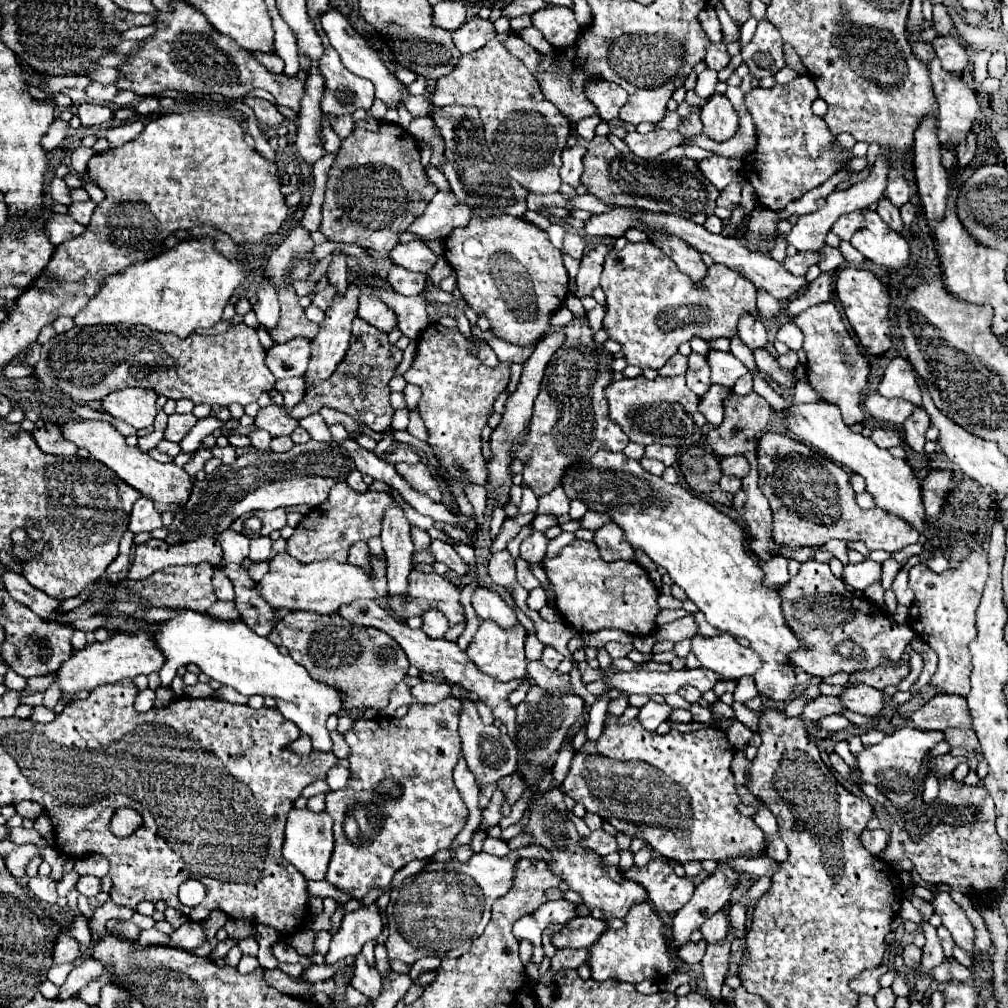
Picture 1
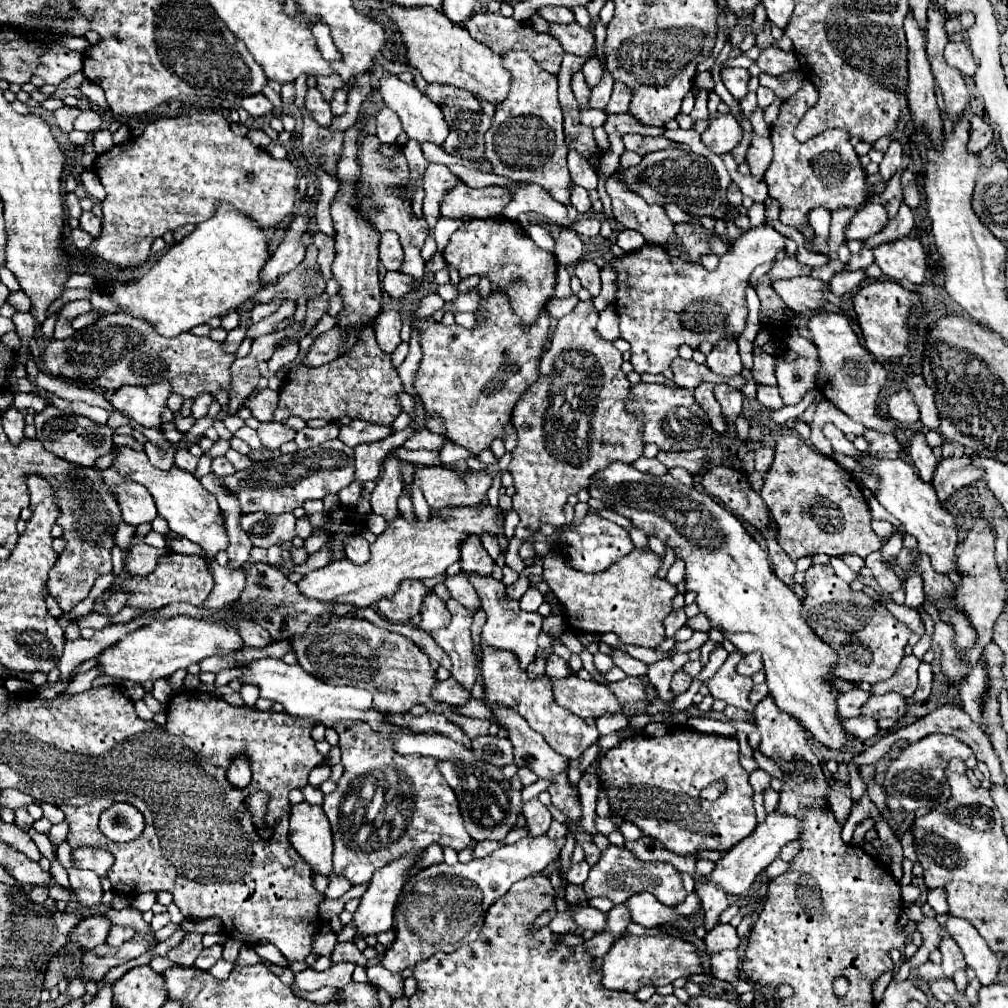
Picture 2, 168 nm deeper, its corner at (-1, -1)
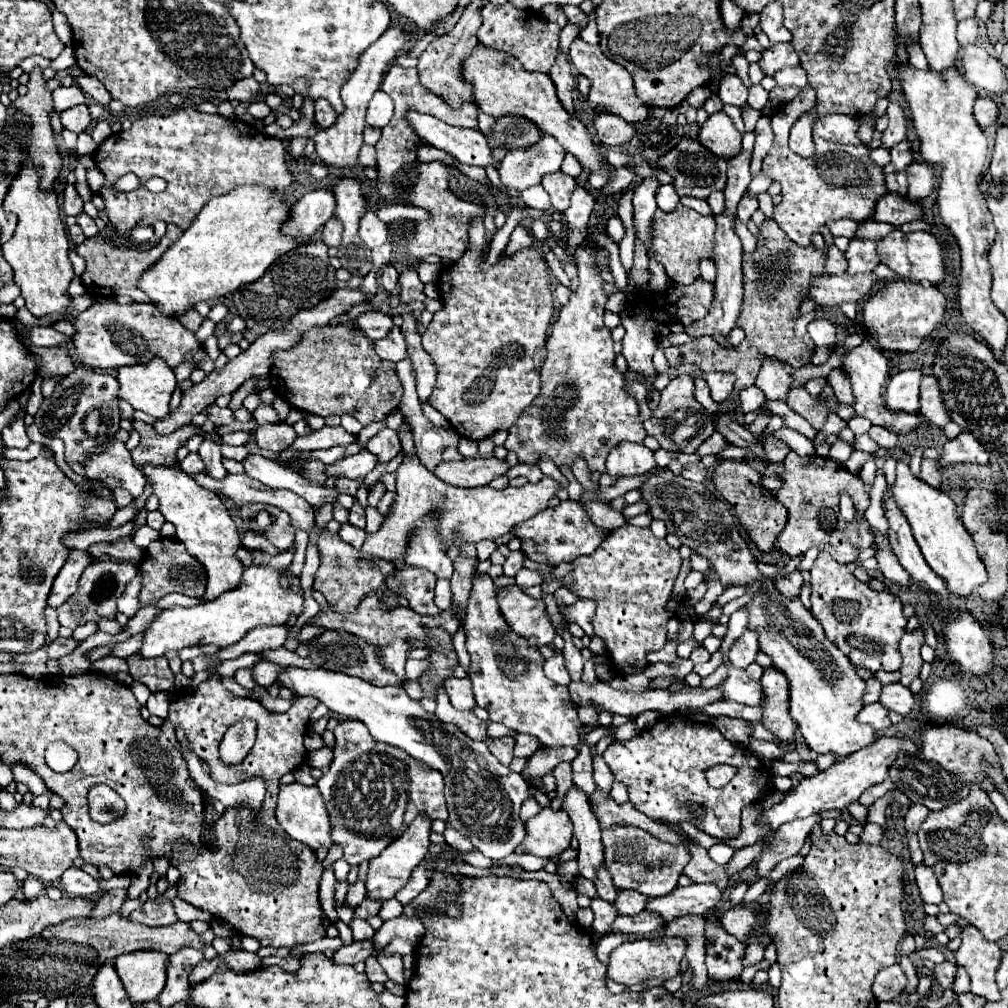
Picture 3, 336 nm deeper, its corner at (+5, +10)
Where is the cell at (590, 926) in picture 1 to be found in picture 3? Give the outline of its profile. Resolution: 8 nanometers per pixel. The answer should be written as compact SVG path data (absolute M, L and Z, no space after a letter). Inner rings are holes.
M617 890L617 898L615 898L615 908L617 914L621 916L635 916L639 912L645 910L645 896L639 892L631 892L631 890Z

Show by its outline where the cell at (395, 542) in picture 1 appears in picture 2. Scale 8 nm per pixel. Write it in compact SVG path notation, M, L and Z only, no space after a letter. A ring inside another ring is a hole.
M387 455L383 463L383 475L377 479L377 485L371 493L371 509L373 513L381 515L391 523L397 515L397 499L403 491L403 481L401 481L401 459L397 455Z

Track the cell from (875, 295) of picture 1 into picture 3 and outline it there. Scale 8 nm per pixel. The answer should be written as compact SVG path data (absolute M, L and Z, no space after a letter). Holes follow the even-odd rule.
M893 280L885 282L881 290L873 292L863 304L863 326L867 334L883 350L915 352L923 336L929 336L941 322L945 312L945 296L931 284Z

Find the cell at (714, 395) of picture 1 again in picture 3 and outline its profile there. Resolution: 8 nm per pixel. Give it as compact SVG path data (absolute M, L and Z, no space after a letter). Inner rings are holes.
M709 372L705 374L705 382L711 388L711 398L715 402L723 402L733 392L733 374L721 374L721 372Z

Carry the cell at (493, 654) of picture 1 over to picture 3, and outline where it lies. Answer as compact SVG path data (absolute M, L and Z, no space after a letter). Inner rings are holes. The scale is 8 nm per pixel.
M513 584L509 588L497 588L497 604L505 622L515 634L523 638L537 638L537 646L553 640L555 628L543 600L527 596L517 584Z

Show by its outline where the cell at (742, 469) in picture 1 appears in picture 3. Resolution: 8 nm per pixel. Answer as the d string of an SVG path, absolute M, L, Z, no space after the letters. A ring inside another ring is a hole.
M769 436L763 442L763 454L765 454L765 462L781 462L789 452L789 446L781 440L777 440L775 436Z

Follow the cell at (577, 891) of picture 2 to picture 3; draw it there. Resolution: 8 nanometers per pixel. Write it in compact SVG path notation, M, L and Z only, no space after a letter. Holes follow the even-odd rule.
M577 876L577 882L575 882L575 884L577 884L577 886L575 886L577 894L585 894L585 896L589 896L589 898L595 898L595 896L597 896L597 892L595 892L595 884L593 884L591 880Z

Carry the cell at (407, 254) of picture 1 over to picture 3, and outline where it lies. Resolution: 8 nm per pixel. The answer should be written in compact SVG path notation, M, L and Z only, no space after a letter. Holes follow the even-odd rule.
M369 208L369 212L361 218L361 226L359 226L359 236L361 240L369 246L369 248L377 248L383 246L389 240L389 228L385 222L381 222L375 214L375 210Z

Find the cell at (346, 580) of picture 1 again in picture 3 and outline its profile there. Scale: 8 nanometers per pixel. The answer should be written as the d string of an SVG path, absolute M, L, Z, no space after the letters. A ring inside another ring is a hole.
M407 456L401 462L397 470L397 490L395 500L391 504L391 510L387 512L381 528L373 534L367 534L365 544L361 546L361 552L365 556L379 556L387 562L393 562L397 558L407 556L407 546L411 532L415 530L415 522L423 520L427 514L439 514L437 516L437 532L445 544L445 548L457 546L455 540L461 540L461 544L477 544L479 540L495 540L503 534L507 534L513 526L533 518L537 512L545 510L549 506L549 500L559 490L559 484L553 478L543 478L539 484L525 484L521 488L507 486L505 490L493 490L491 486L481 488L457 488L441 482L437 476L433 476L419 460L417 456Z

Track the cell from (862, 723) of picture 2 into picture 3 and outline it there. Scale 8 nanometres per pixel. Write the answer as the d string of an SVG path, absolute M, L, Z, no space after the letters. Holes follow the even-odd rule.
M875 702L875 704L871 704L871 706L865 706L865 708L857 714L857 720L859 720L859 722L865 722L865 724L873 724L875 730L883 730L883 728L887 728L887 726L891 724L891 720L889 720L889 716L887 716L887 710L885 710L879 702Z

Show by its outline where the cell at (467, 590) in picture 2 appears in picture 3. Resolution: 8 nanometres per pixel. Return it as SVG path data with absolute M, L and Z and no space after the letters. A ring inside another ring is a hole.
M427 516L425 524L413 532L413 540L409 540L409 556L405 560L409 566L427 568L437 578L447 578L453 574L453 562L445 554L441 538L437 536L435 516Z

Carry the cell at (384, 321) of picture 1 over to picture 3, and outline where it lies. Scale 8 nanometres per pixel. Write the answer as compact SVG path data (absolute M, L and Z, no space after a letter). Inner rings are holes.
M397 326L385 338L381 338L381 340L375 342L375 352L377 352L377 356L381 360L397 362L397 360L401 360L401 358L407 356L405 350L407 350L407 344L405 344L403 334L401 334L401 330Z

